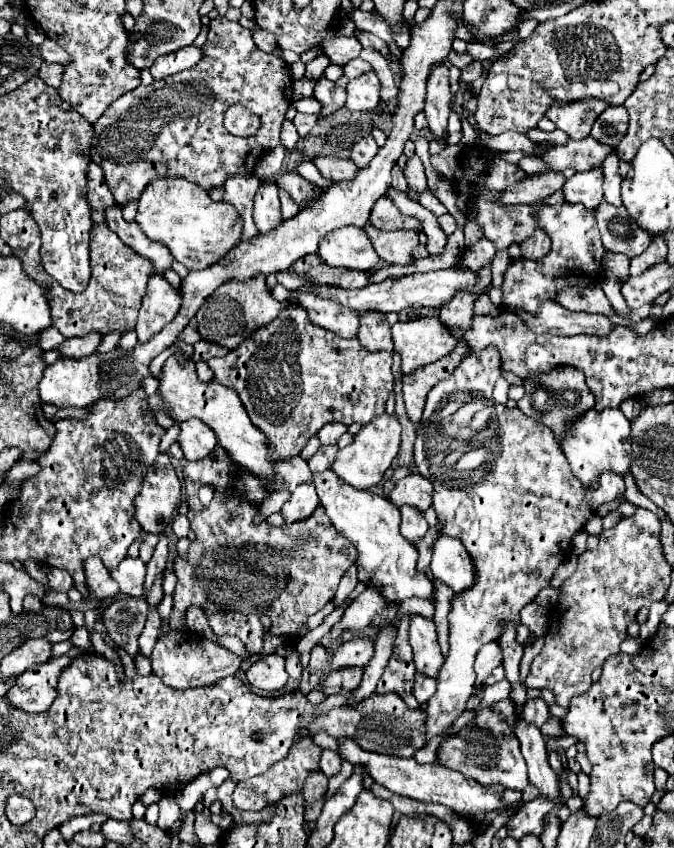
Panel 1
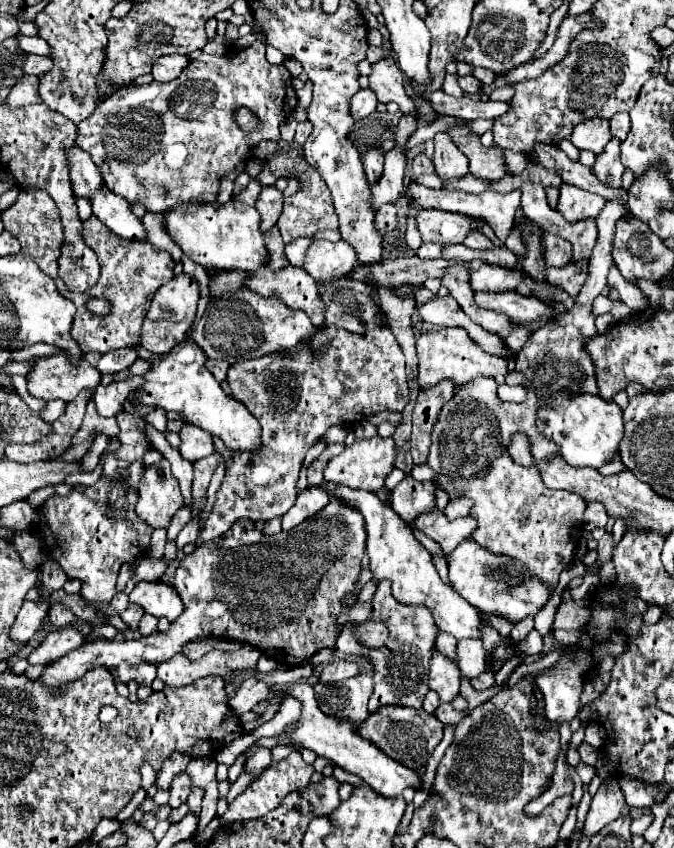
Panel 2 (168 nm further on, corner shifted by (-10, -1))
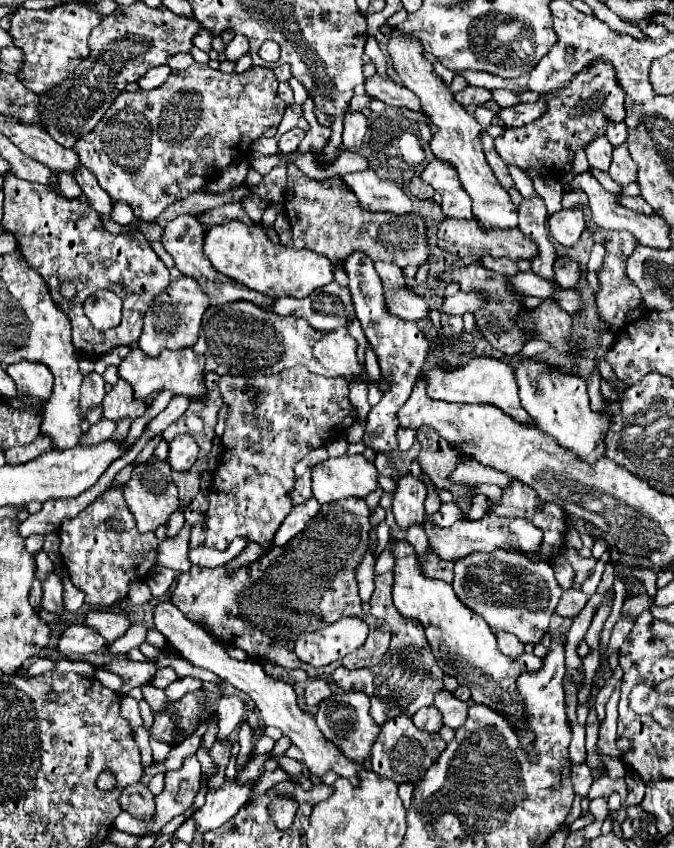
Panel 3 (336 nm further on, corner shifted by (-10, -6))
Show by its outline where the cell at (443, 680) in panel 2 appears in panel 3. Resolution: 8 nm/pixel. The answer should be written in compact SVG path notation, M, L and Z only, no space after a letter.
M439 689L435 693L435 707L443 713L443 721L451 729L459 729L467 719L467 703L455 697L455 693L447 689Z

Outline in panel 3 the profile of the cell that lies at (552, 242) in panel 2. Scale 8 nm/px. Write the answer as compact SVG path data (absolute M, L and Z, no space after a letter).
M559 257L555 261L555 279L561 287L575 287L579 281L579 265L575 259L569 257Z

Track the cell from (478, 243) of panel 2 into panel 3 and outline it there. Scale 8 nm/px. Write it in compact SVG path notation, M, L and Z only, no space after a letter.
M483 255L483 257L481 257L481 265L487 267L487 269L497 271L497 273L501 273L501 275L515 275L515 273L519 273L515 261L507 259L507 257L495 259L495 257L491 257L491 255Z

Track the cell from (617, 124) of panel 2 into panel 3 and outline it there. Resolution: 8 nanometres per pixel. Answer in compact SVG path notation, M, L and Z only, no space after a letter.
M609 121L609 127L607 127L607 139L609 139L609 143L613 143L613 145L621 145L621 143L625 143L625 139L627 139L627 127L625 127L625 123L615 123L615 121Z

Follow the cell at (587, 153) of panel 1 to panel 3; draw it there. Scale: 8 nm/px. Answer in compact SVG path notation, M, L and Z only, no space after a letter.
M625 143L619 145L619 147L613 147L613 161L611 161L611 167L609 167L607 173L621 187L635 181L635 163L629 157Z

